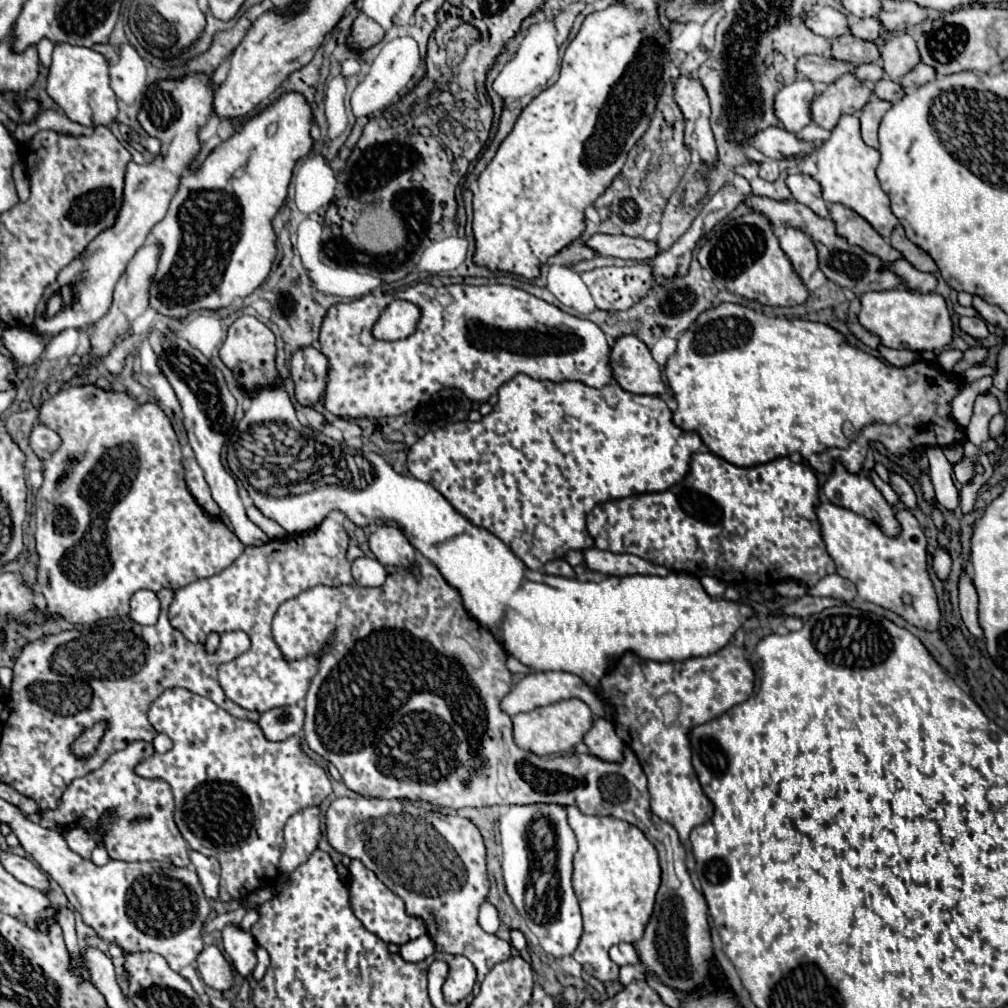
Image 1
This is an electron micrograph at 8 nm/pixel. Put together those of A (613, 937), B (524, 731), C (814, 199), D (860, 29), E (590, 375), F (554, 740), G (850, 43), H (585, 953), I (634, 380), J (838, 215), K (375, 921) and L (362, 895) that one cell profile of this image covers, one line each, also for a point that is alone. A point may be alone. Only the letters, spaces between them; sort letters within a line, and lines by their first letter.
A H
B F
C
D
E
G
I
J
K L

